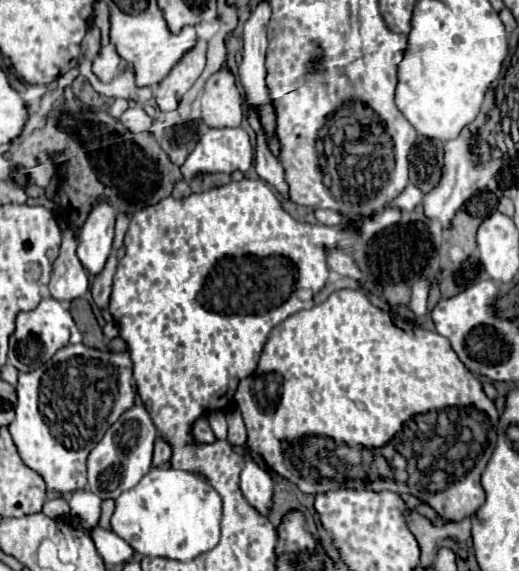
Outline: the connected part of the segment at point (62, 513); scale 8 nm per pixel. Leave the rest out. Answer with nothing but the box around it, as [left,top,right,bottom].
[42,497,70,518]

